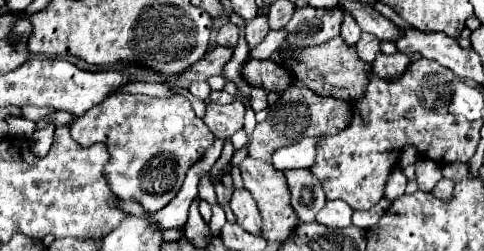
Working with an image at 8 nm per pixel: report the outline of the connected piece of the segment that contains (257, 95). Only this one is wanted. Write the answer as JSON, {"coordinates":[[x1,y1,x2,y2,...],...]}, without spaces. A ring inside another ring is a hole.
{"coordinates":[[251,89,251,109,257,113,267,107,267,91,265,89]]}

